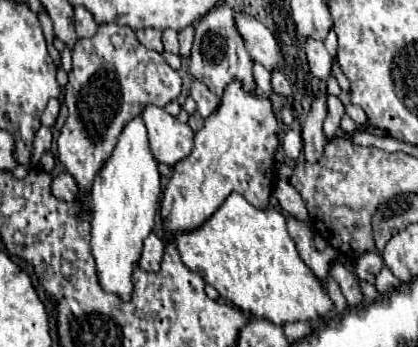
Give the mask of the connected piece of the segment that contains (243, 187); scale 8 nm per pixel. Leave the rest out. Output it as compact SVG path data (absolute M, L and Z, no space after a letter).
M241 81L225 87L219 107L205 117L205 125L195 131L193 151L173 167L161 201L161 217L167 239L177 231L189 231L203 225L231 191L241 193L257 209L269 207L269 197L277 181L275 151L279 147L279 121L269 97L243 89Z

